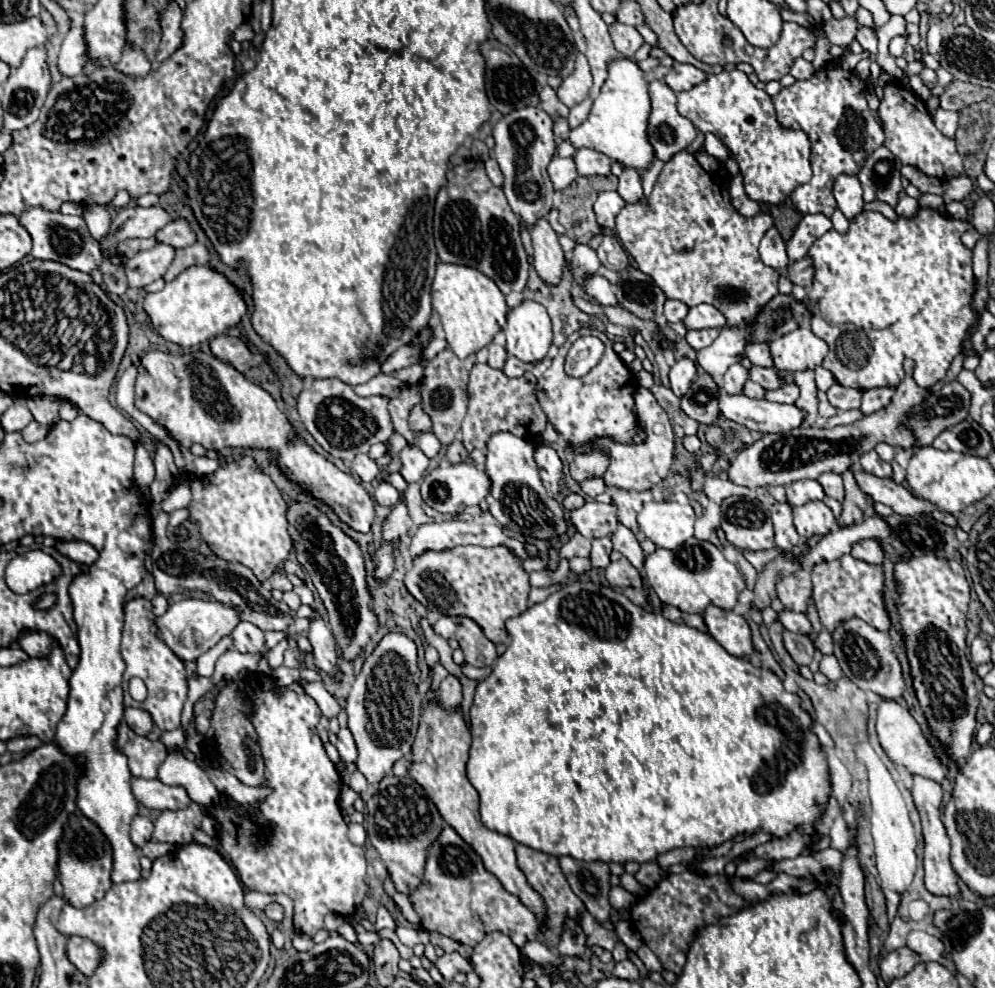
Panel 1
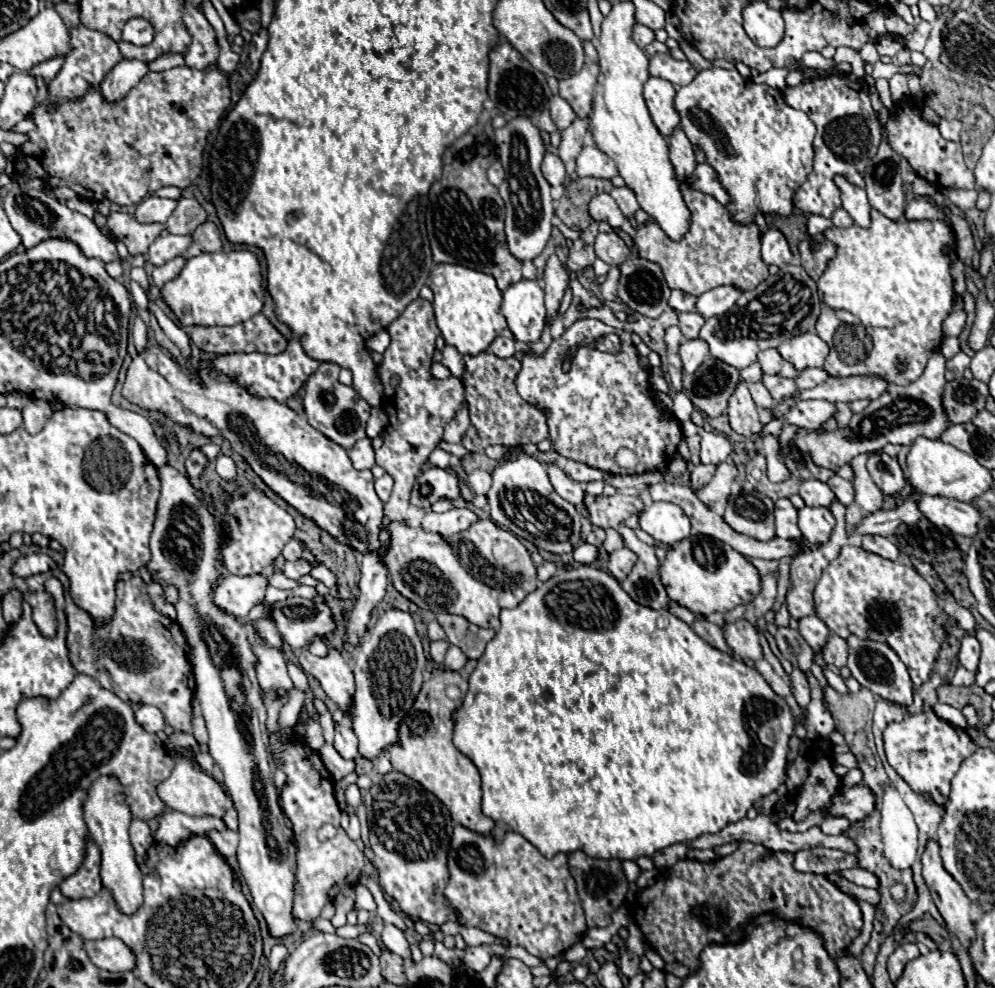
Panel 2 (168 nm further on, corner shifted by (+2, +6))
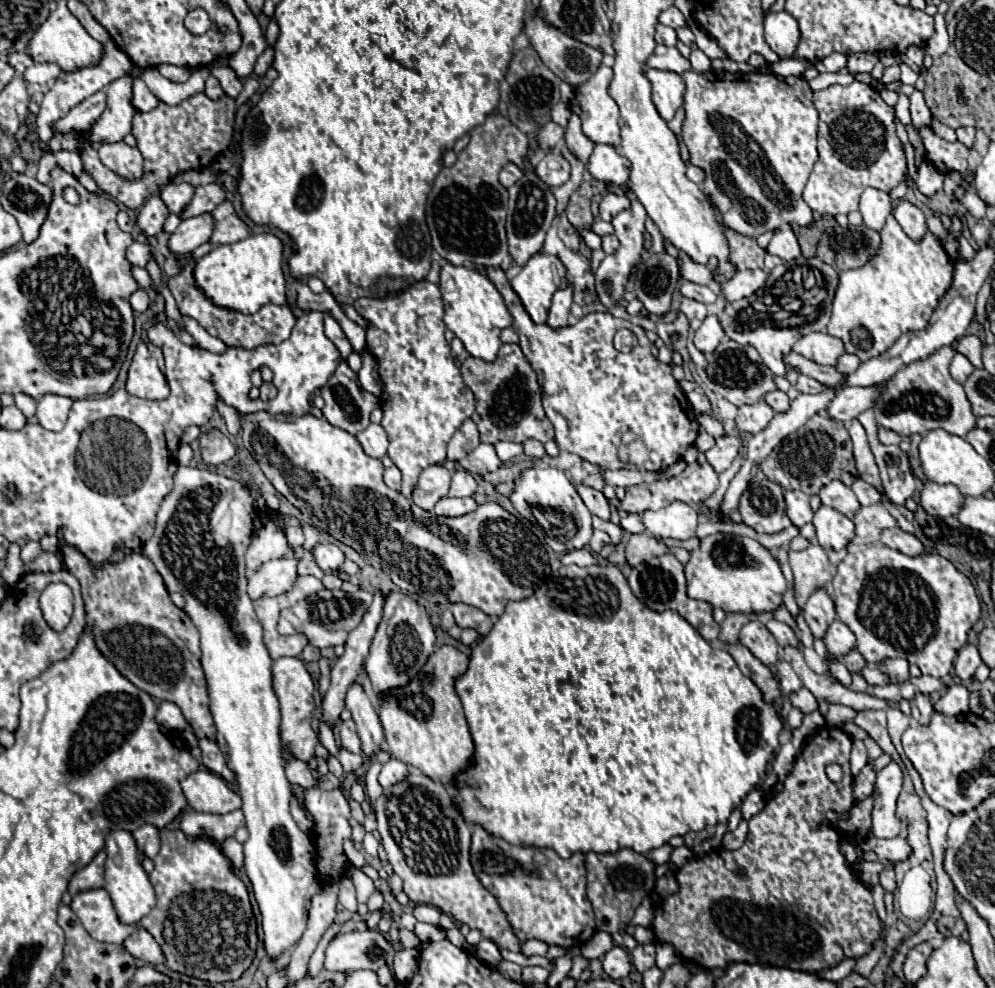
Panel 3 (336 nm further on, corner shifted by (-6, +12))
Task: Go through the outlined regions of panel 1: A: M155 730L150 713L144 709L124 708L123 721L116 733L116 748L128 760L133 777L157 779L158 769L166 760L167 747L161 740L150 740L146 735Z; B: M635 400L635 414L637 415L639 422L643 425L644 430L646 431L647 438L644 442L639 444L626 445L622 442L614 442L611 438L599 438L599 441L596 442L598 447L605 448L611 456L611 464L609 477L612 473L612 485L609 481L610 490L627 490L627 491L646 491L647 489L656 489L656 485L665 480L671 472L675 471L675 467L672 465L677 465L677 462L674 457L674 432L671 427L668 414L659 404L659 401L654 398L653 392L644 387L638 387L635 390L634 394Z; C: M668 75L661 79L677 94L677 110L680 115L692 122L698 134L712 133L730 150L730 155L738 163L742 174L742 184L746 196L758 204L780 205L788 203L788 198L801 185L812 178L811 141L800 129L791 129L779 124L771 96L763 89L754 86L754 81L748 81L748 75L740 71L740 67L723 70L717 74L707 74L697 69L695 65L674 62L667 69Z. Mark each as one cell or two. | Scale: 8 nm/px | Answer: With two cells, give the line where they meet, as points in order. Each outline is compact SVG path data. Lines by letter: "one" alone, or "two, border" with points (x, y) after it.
A: two, border (123, 721), (136, 733), (145, 736)
B: one
C: two, border (707, 74), (703, 80), (686, 90), (681, 90), (677, 94)

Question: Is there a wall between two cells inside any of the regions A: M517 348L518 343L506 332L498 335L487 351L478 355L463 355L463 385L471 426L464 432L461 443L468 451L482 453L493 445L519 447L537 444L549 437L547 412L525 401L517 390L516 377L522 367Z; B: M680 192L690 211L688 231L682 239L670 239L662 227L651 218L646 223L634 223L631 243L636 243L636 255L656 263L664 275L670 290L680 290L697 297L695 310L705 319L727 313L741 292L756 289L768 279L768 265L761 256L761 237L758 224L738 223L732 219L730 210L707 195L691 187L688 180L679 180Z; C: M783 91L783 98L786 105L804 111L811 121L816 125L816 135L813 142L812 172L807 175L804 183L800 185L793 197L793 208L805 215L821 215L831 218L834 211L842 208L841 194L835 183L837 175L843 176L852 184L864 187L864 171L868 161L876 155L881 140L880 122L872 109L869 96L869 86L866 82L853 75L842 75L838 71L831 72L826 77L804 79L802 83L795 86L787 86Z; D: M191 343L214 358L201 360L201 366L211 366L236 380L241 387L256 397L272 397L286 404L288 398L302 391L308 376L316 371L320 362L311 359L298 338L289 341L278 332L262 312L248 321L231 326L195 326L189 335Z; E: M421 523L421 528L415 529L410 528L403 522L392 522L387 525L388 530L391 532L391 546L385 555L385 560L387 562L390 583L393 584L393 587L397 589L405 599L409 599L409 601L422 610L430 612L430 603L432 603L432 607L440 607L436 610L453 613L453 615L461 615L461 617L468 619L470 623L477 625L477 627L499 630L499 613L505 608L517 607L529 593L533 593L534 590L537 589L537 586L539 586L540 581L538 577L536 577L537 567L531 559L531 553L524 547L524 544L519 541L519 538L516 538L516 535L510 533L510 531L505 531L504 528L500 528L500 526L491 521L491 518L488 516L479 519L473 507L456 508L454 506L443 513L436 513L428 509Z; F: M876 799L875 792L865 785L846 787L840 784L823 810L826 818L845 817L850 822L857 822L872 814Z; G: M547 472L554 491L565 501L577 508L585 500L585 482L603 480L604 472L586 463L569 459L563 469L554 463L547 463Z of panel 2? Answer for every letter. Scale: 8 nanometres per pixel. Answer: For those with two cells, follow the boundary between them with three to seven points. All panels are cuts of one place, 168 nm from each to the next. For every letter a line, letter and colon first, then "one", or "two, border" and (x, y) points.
A: two, border (487, 351), (489, 350), (501, 358), (517, 356)
B: two, border (741, 291), (730, 285), (722, 285), (706, 290), (697, 297)
C: one
D: two, border (288, 341), (284, 350), (278, 354), (234, 352), (214, 357)
E: two, border (480, 519), (466, 530), (448, 537), (428, 532), (421, 528)
F: one
G: two, border (562, 470), (575, 480), (583, 483)

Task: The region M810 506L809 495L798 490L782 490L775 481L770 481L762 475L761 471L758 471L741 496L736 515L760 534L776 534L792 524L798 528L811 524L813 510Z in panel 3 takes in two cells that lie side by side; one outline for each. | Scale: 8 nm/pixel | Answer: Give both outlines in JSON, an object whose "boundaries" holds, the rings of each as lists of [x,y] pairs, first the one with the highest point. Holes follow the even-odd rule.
{"boundaries":[[[[761,471],[741,496],[736,515],[760,534],[780,533],[792,525],[786,513],[783,490],[775,481],[764,477]]],[[[783,490],[786,513],[792,524],[798,528],[811,524],[813,510],[810,508],[810,496],[798,490]]]]}

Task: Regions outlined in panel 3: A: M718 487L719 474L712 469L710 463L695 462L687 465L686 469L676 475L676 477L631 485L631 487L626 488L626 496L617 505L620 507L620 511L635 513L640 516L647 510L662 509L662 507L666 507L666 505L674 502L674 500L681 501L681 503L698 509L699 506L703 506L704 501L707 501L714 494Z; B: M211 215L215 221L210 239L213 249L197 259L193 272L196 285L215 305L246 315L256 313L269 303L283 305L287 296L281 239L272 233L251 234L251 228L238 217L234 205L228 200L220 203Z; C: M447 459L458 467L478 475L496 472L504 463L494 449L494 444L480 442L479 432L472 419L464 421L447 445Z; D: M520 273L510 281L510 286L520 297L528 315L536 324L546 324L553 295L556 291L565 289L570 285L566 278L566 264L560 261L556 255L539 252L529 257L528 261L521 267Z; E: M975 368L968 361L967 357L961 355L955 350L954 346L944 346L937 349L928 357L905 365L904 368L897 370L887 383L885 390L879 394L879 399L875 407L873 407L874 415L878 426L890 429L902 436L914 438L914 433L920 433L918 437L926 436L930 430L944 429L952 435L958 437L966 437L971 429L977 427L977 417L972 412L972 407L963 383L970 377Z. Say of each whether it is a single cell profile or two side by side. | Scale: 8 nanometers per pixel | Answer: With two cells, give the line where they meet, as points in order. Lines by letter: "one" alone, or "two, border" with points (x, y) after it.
A: one
B: two, border (251, 234), (234, 242), (213, 245)
C: two, border (481, 442), (468, 454), (457, 463)
D: one
E: two, border (956, 351), (950, 361), (948, 370), (962, 384)

